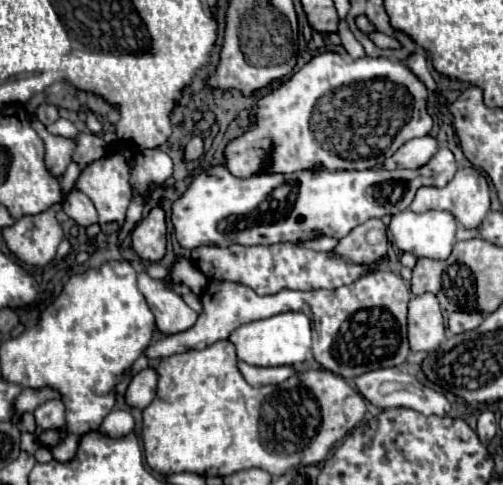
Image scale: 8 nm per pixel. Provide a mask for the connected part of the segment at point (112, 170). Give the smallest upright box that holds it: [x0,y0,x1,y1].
[74,147,132,233]

